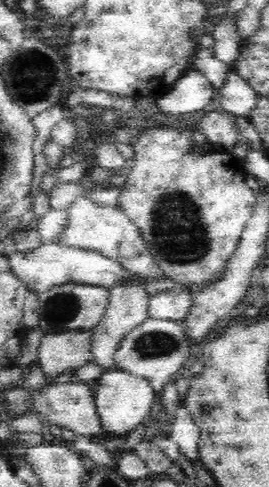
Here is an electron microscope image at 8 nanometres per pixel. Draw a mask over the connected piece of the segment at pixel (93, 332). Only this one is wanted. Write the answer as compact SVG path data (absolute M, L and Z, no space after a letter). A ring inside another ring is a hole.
M125 284L125 286L117 286L110 291L110 304L103 314L103 320L97 322L89 332L89 341L91 341L92 362L103 367L111 367L114 360L114 352L121 342L121 338L133 328L137 328L139 324L147 319L147 304L150 296L139 286L134 284Z

